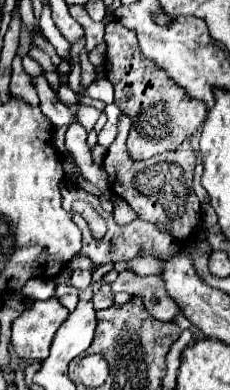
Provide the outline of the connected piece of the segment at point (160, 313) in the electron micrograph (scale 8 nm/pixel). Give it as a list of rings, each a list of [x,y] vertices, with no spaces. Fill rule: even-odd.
[[[120,272],[116,282],[112,282],[112,292],[130,292],[140,298],[150,316],[162,322],[170,322],[178,314],[178,306],[170,302],[166,290],[162,288],[160,276],[136,276],[134,272]]]

